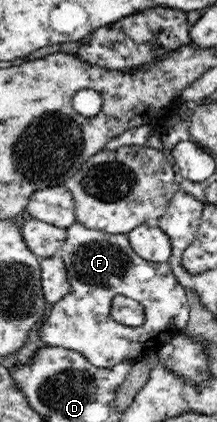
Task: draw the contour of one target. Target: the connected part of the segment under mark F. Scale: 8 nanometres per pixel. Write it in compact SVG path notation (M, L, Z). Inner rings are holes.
M78 222L67 228L67 237L59 254L64 261L70 283L70 293L54 303L46 326L42 326L40 340L47 346L72 349L76 356L87 359L98 369L112 370L127 361L134 362L141 356L158 354L159 348L174 339L190 320L191 307L184 287L177 281L168 262L148 261L134 252L128 234L108 234L94 230ZM118 295L132 298L146 310L146 322L142 326L123 326L113 318L113 300Z

